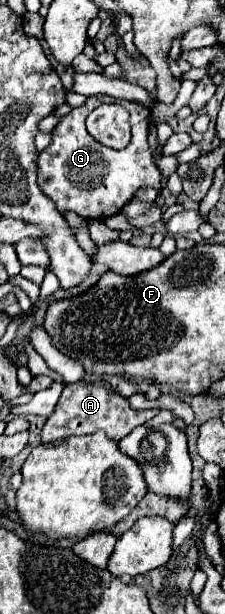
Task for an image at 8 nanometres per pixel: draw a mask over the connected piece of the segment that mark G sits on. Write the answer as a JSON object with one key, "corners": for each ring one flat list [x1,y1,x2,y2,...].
{"corners":[[92,95,82,107,76,107,66,117,62,117,58,127,52,131,52,143,38,157,40,191,44,191,44,195,54,201,60,213,72,211,84,219,106,219,120,213,120,209,136,195,140,187,160,189,160,171,154,165,148,147,150,109,140,103,126,101,132,123,132,139,126,149,116,151,92,139,84,125,88,113,102,103,116,103,116,99,108,95]]}

